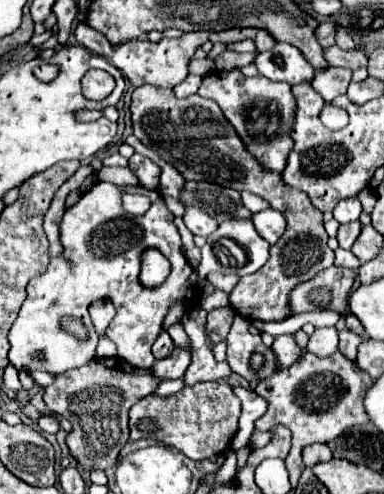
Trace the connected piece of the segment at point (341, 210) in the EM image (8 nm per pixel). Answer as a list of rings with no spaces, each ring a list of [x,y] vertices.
[[[346,198],[346,200],[340,200],[334,208],[334,218],[340,222],[340,224],[346,224],[346,222],[354,222],[358,220],[362,214],[362,206],[360,206],[360,200],[358,198]]]

